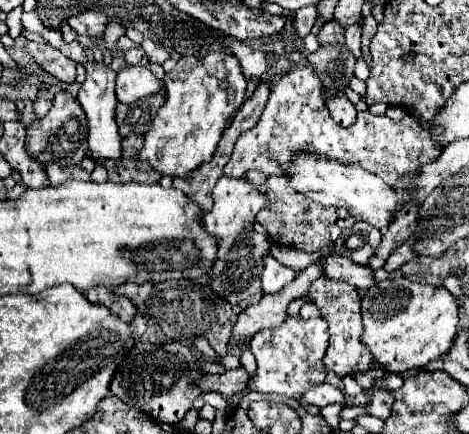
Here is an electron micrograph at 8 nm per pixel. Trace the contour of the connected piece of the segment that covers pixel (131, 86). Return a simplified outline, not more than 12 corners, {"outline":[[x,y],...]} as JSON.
{"outline":[[144,66],[116,76],[118,102],[136,102],[164,88]]}

